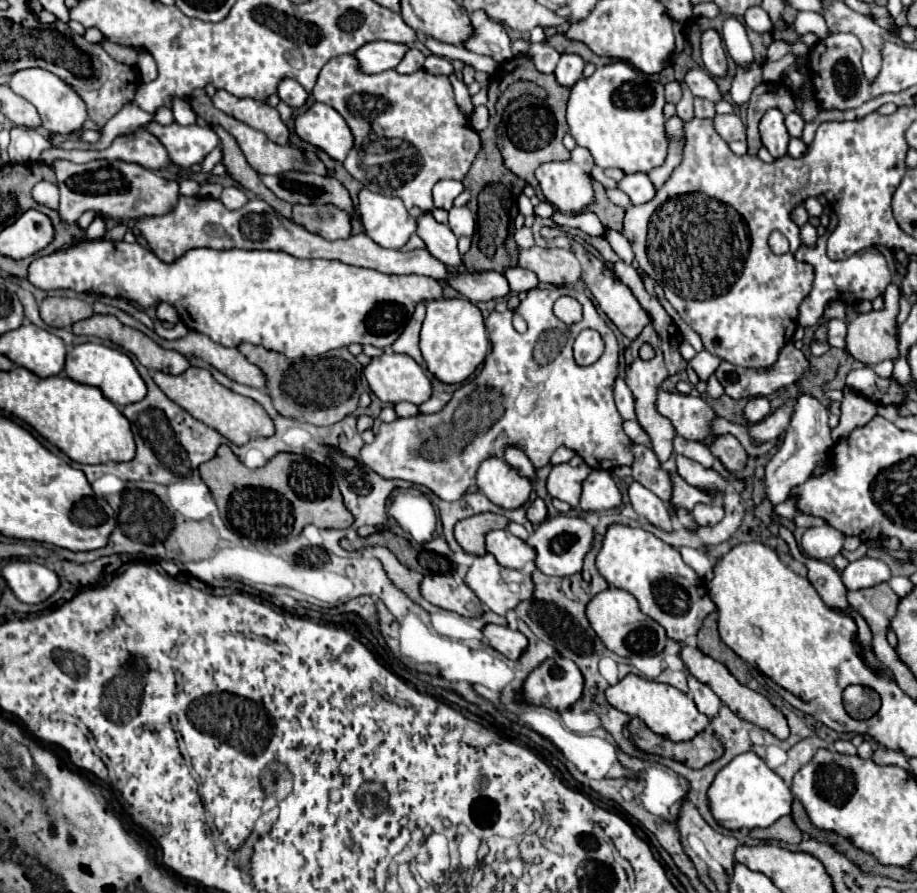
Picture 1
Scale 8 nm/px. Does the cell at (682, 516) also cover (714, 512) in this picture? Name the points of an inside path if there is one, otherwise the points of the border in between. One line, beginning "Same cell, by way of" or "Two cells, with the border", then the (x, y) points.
Two cells, with the border (692, 511), (694, 521), (697, 522), (698, 527)

